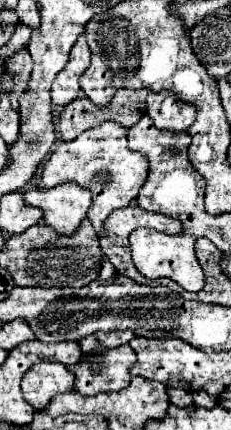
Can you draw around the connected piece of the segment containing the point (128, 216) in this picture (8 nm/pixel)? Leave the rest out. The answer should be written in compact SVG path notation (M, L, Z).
M129 205L127 209L119 209L109 215L103 235L99 235L99 245L107 259L113 263L117 273L127 275L135 283L141 283L141 277L135 271L135 265L131 263L131 249L129 249L129 235L137 227L149 227L161 233L181 233L181 221L161 215L161 213L151 213L145 211L137 205Z

